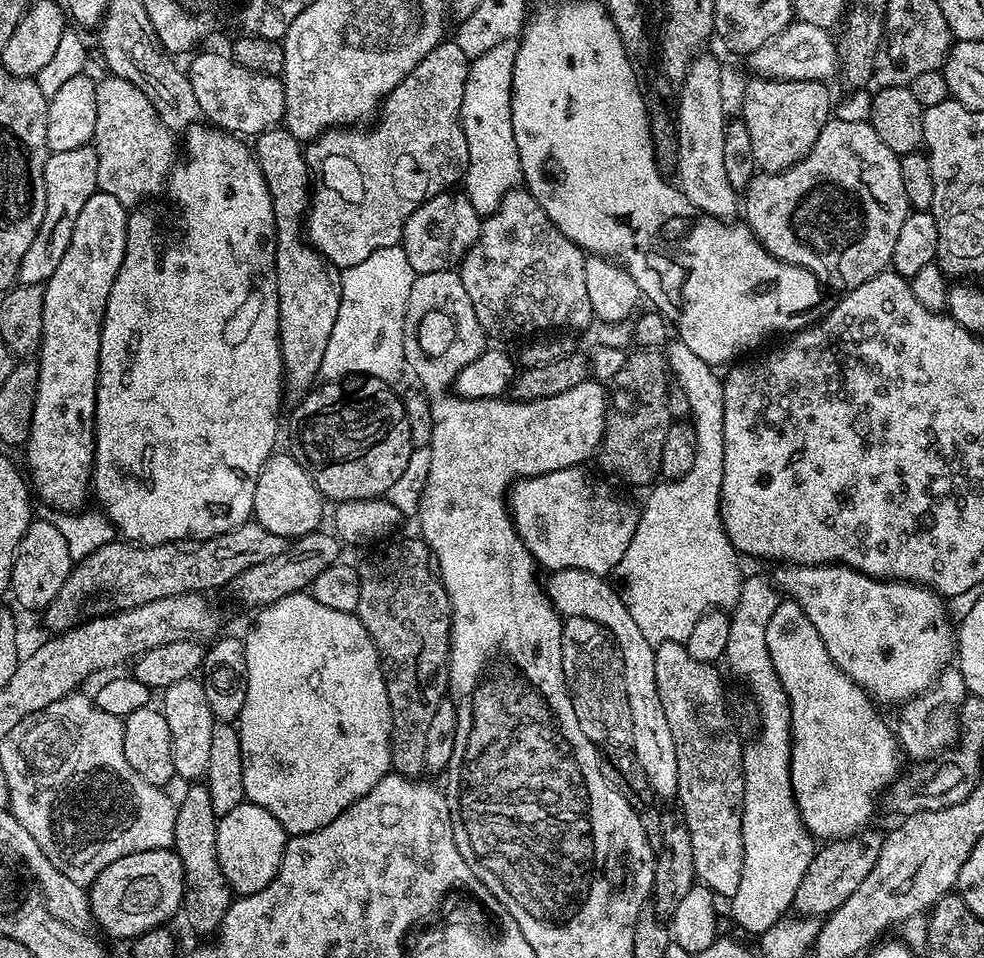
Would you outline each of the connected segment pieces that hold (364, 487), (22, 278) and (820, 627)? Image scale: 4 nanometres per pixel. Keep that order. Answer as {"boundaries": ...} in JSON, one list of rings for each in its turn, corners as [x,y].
{"boundaries":[[[[373,376],[352,378],[347,382],[324,382],[313,387],[292,412],[291,455],[310,474],[320,495],[332,502],[345,500],[375,500],[394,486],[394,481],[406,470],[413,445],[410,422],[406,422],[403,399],[393,385]]],[[[92,144],[78,146],[78,150],[62,150],[49,155],[44,167],[46,210],[42,214],[38,234],[34,234],[34,242],[30,242],[30,250],[26,250],[20,259],[19,283],[48,283],[54,270],[58,270],[58,262],[62,262],[62,254],[66,254],[66,246],[70,246],[70,237],[74,234],[74,225],[78,223],[82,206],[86,206],[86,201],[98,191],[97,182],[98,154]]],[[[788,564],[780,566],[774,584],[785,597],[795,600],[810,618],[818,638],[826,646],[830,658],[873,701],[903,705],[920,695],[937,680],[954,660],[956,638],[954,624],[946,607],[945,597],[922,584],[902,580],[878,580],[845,568],[843,564]]]]}

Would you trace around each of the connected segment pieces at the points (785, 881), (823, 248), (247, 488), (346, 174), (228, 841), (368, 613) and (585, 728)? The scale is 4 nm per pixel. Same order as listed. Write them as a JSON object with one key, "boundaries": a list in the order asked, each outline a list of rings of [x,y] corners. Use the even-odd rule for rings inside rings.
{"boundaries":[[[[752,576],[740,586],[740,597],[736,607],[730,612],[730,642],[726,642],[724,656],[728,664],[744,679],[746,687],[756,699],[756,708],[760,711],[760,733],[756,741],[744,749],[744,813],[742,814],[742,846],[744,847],[744,865],[742,878],[738,882],[736,895],[731,897],[732,916],[740,928],[748,932],[763,934],[775,923],[785,917],[784,911],[792,908],[794,894],[802,886],[802,878],[812,861],[814,851],[813,837],[804,829],[800,812],[796,808],[796,799],[792,793],[790,762],[792,761],[792,723],[788,710],[788,699],[778,682],[770,654],[766,650],[766,622],[774,614],[778,603],[778,592],[771,583],[760,576]]],[[[829,118],[826,126],[822,126],[822,134],[818,134],[818,138],[806,158],[799,160],[793,168],[788,168],[785,172],[760,172],[742,192],[742,216],[743,212],[745,216],[743,219],[754,235],[760,239],[760,245],[779,260],[809,268],[816,275],[817,280],[823,282],[827,287],[829,284],[832,288],[840,288],[839,290],[851,290],[862,286],[862,282],[874,278],[891,265],[894,242],[898,242],[898,230],[902,230],[902,222],[906,222],[909,211],[906,190],[902,187],[900,157],[894,154],[894,150],[890,150],[890,146],[886,146],[886,142],[882,142],[882,138],[878,138],[874,126],[868,120],[842,122],[835,118]]],[[[197,122],[183,133],[184,164],[177,163],[173,167],[167,181],[166,193],[168,200],[173,204],[172,220],[176,228],[160,228],[160,220],[148,209],[140,206],[128,217],[128,233],[122,266],[118,270],[118,278],[114,278],[114,286],[110,290],[110,298],[106,302],[104,321],[100,327],[100,369],[96,379],[96,449],[92,455],[92,483],[94,500],[101,504],[102,512],[110,521],[113,528],[125,541],[134,544],[174,544],[177,542],[195,542],[208,540],[218,534],[226,534],[238,526],[249,523],[254,506],[254,486],[258,486],[258,474],[264,463],[274,455],[272,448],[276,444],[276,415],[280,412],[280,396],[285,395],[284,363],[280,353],[280,315],[278,314],[278,282],[276,281],[276,227],[274,226],[274,206],[270,198],[270,190],[266,186],[266,178],[262,170],[256,165],[256,158],[251,147],[248,148],[243,139],[237,138],[233,133],[209,126],[204,122]]],[[[445,39],[444,43],[430,50],[430,54],[426,54],[426,58],[422,58],[422,62],[418,62],[418,66],[414,66],[414,70],[410,70],[410,74],[406,74],[406,78],[402,78],[402,82],[398,82],[398,86],[394,86],[394,90],[390,90],[390,94],[384,97],[378,109],[378,115],[375,117],[376,125],[369,132],[359,132],[359,127],[356,126],[337,126],[320,133],[304,148],[309,173],[316,174],[320,168],[320,185],[317,188],[315,185],[310,196],[310,207],[306,217],[306,239],[336,268],[343,270],[350,266],[358,266],[358,262],[370,258],[374,250],[386,250],[390,246],[400,244],[404,238],[406,218],[410,218],[410,214],[414,214],[414,210],[418,210],[418,206],[422,206],[430,198],[440,195],[441,192],[449,191],[453,187],[451,184],[459,185],[463,181],[464,172],[468,169],[468,147],[466,146],[466,134],[460,125],[460,111],[462,110],[462,94],[466,90],[469,63],[470,57],[462,54],[455,39]]],[[[239,804],[234,806],[234,810],[230,810],[230,814],[217,819],[218,862],[222,866],[222,874],[226,874],[226,882],[237,897],[258,894],[258,890],[270,886],[270,882],[278,874],[280,859],[289,839],[278,818],[274,818],[270,810],[262,810],[262,806],[257,804]]],[[[415,539],[400,540],[397,544],[385,543],[375,549],[377,552],[373,556],[365,558],[364,565],[359,565],[358,587],[360,591],[354,614],[362,622],[366,634],[370,634],[376,652],[380,655],[380,669],[386,682],[386,694],[390,698],[390,710],[392,711],[391,771],[397,776],[420,778],[426,772],[424,763],[426,762],[428,727],[434,718],[434,710],[438,710],[438,706],[446,696],[448,639],[452,633],[452,607],[448,591],[434,571],[427,544],[423,539]]],[[[570,616],[563,621],[563,626],[562,670],[582,734],[597,746],[631,745],[634,722],[630,722],[630,702],[626,682],[622,682],[620,649],[615,640],[598,622],[590,622],[590,618]]]]}

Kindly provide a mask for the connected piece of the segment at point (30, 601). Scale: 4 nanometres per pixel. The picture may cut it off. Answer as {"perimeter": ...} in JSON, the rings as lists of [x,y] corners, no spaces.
{"perimeter":[[[48,518],[33,519],[26,534],[22,534],[22,542],[18,542],[18,550],[12,563],[11,595],[16,595],[17,602],[24,608],[43,610],[55,598],[58,590],[62,590],[73,567],[74,561],[62,531],[52,525]]]}

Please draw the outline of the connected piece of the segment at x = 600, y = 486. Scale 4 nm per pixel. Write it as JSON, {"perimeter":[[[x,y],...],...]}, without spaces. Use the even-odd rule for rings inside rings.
{"perimeter":[[[580,466],[563,468],[516,481],[510,489],[510,515],[516,533],[541,569],[573,568],[607,577],[615,573],[618,562],[622,562],[622,554],[626,554],[626,546],[630,546],[630,538],[634,538],[640,513],[637,505],[627,504],[622,497],[615,496],[602,481],[587,476],[584,470]]]}

